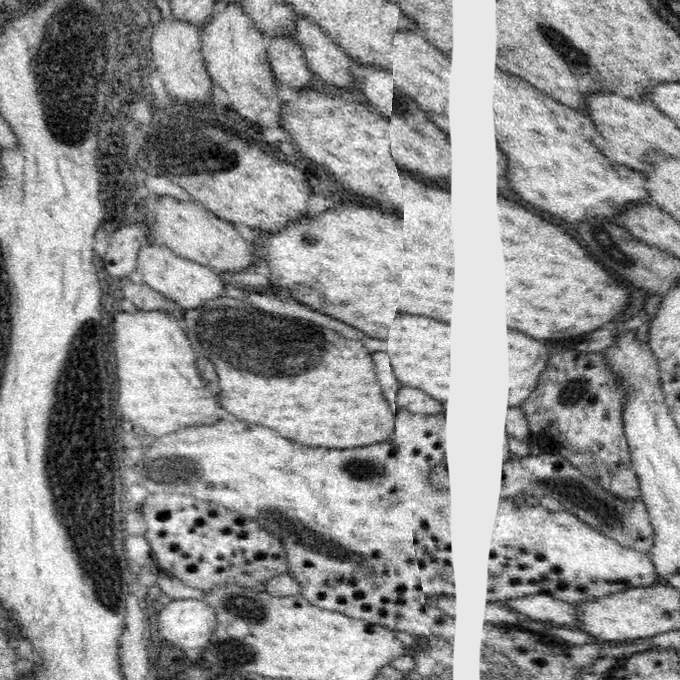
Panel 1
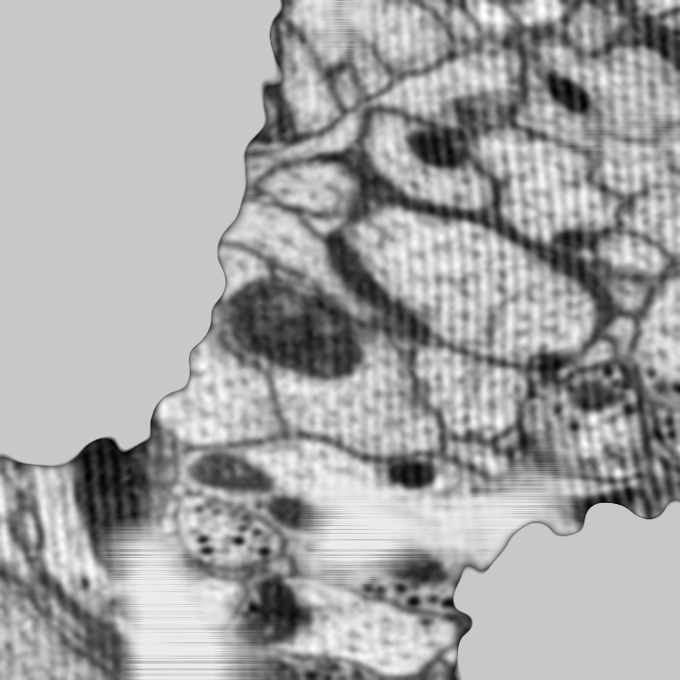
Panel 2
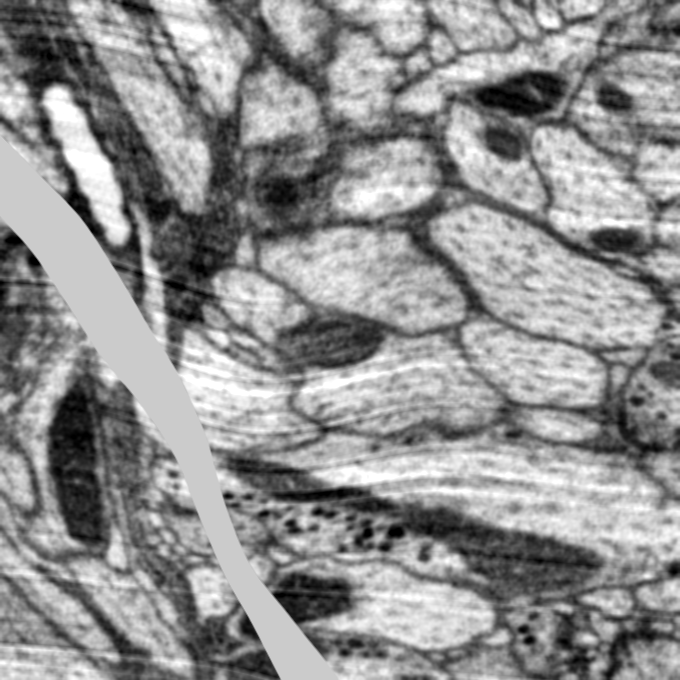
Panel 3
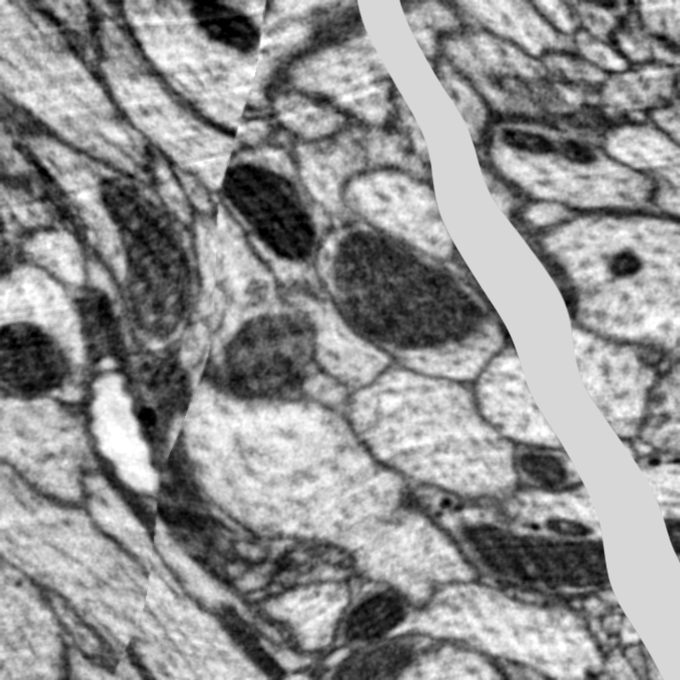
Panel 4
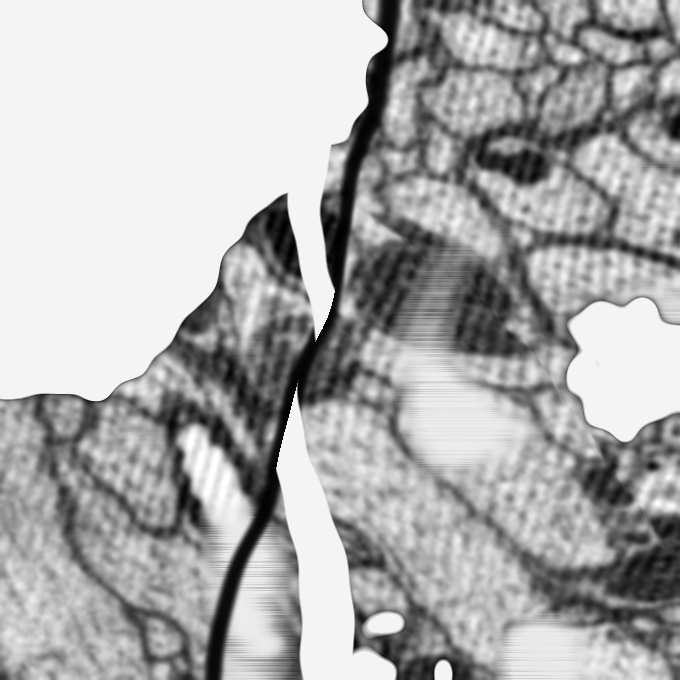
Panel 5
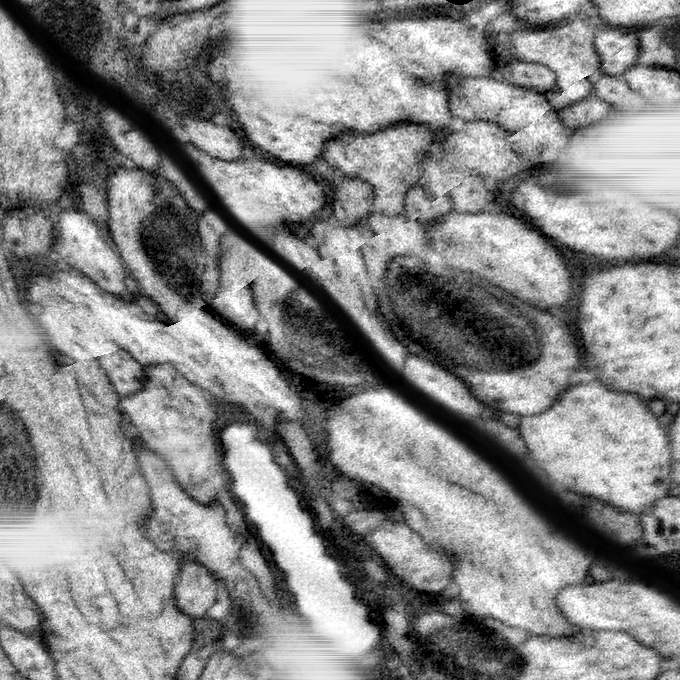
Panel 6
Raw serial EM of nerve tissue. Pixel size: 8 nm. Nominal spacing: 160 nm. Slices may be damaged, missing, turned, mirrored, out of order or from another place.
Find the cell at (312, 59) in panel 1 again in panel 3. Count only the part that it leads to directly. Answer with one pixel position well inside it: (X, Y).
(442, 49)

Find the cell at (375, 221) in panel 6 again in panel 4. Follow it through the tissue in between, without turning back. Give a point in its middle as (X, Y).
(383, 149)

